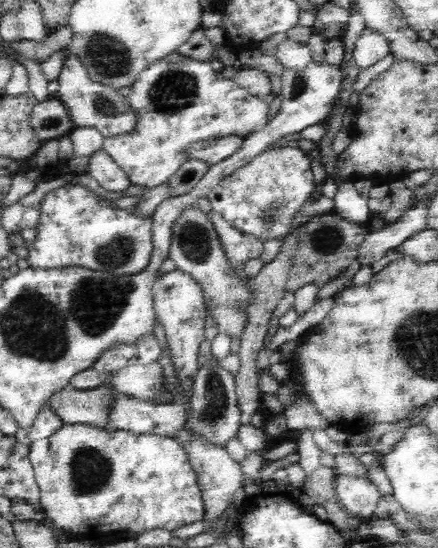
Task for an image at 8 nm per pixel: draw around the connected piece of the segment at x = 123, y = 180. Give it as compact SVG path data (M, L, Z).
M98 150L89 155L87 170L104 189L124 193L131 183L122 168L109 159L104 151Z

